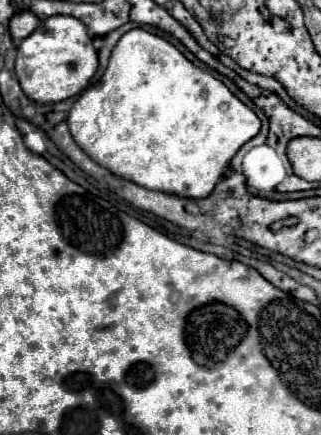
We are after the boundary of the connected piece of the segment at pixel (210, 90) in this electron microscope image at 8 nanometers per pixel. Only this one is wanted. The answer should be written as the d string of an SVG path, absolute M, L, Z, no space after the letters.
M131 29L117 41L103 77L79 95L67 123L77 145L101 167L141 187L193 199L207 197L213 191L239 147L261 129L259 117L219 79L193 65L163 37L143 29Z

